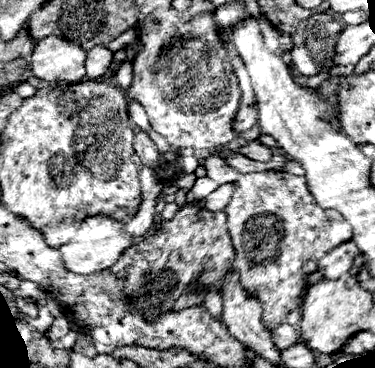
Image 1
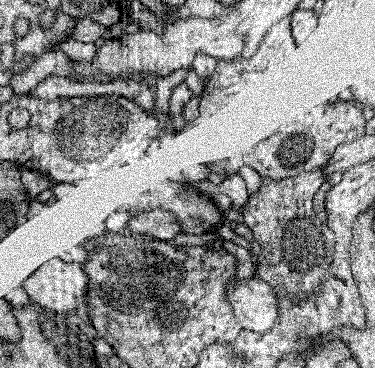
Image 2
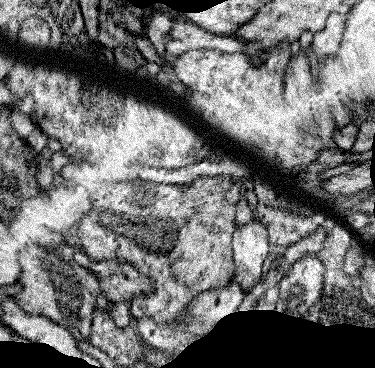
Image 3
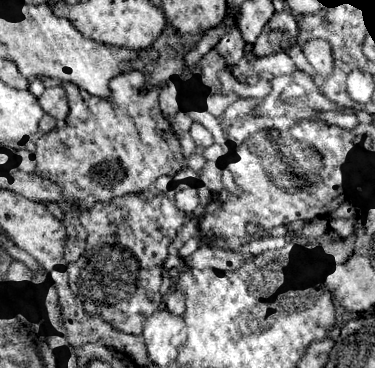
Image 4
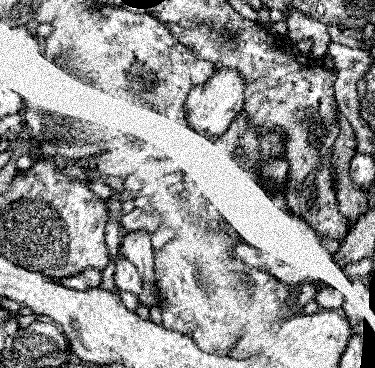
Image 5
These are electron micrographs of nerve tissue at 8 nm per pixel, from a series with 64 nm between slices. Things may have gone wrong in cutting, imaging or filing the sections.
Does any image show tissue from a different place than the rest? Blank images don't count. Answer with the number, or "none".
none

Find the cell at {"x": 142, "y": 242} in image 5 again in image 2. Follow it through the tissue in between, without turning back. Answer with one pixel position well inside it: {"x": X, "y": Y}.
{"x": 191, "y": 112}

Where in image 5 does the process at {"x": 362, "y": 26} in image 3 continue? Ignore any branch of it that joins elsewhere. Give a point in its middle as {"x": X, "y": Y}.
{"x": 315, "y": 341}

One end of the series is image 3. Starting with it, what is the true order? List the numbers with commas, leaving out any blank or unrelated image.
3, 4, 2, 1, 5

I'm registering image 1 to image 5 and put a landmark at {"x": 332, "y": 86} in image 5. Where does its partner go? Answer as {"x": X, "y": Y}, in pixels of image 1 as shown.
{"x": 109, "y": 351}

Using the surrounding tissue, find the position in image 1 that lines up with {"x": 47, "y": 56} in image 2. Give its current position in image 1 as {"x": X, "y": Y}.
{"x": 253, "y": 16}

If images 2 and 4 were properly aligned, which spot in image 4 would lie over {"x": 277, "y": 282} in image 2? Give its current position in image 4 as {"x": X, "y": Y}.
{"x": 144, "y": 307}

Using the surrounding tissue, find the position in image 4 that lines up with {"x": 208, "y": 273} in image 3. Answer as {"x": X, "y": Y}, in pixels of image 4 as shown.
{"x": 205, "y": 361}

